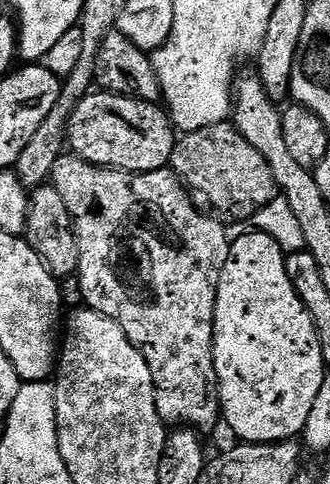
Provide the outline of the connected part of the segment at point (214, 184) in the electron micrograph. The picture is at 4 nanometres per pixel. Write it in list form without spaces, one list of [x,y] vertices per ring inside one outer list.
[[[230,123],[179,136],[174,142],[169,168],[191,194],[199,193],[226,223],[249,222],[276,196],[264,157]]]

